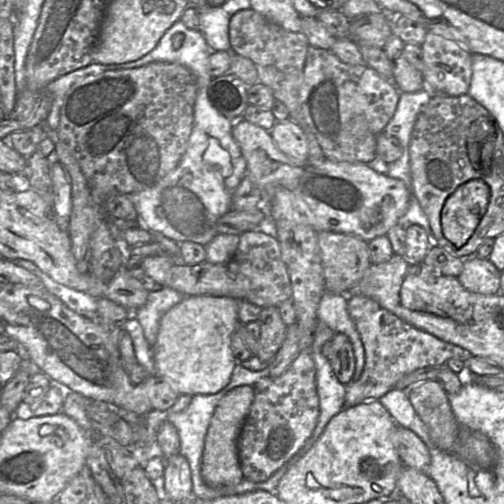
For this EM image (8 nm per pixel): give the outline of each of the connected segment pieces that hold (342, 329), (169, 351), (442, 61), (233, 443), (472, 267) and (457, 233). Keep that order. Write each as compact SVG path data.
M326 290L320 300L317 316L319 322L325 323L335 333L343 333L349 338L355 356L355 371L352 381L356 381L364 369L365 350L355 323L349 315L347 302L347 295L335 294Z
M187 296L161 318L157 340L152 347L156 375L166 379L179 395L210 395L220 392L230 381L236 365L231 348L232 335L240 322L239 301L229 297Z
M428 31L421 44L423 55L422 77L426 87L434 94L460 96L468 93L472 78L471 53L455 40Z
M239 386L222 397L215 408L206 434L201 463L201 477L209 487L235 485L244 479L237 442L254 401L254 394L253 386Z
M476 255L464 259L463 270L457 278L471 292L483 295L500 293L501 272L489 259Z
M480 179L460 185L445 201L441 212L444 236L457 248L471 238L487 211L489 186Z

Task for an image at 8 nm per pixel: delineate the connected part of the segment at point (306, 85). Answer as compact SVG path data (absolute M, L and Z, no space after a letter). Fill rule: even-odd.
M309 46L303 80L298 89L299 106L303 128L315 136L326 159L365 164L372 161L376 157L376 138L392 118L399 95L400 92L392 81L387 80L368 65L350 65L342 62L331 50Z

